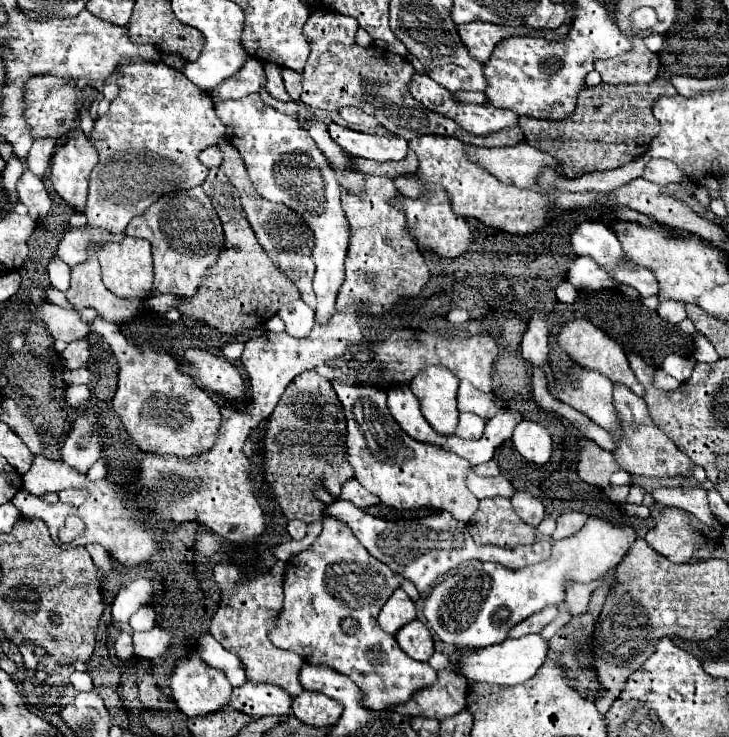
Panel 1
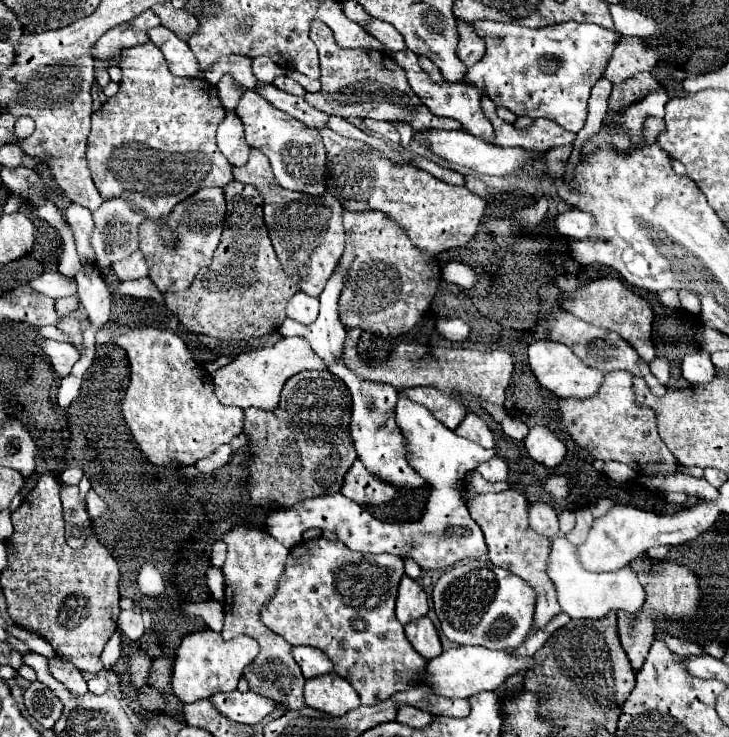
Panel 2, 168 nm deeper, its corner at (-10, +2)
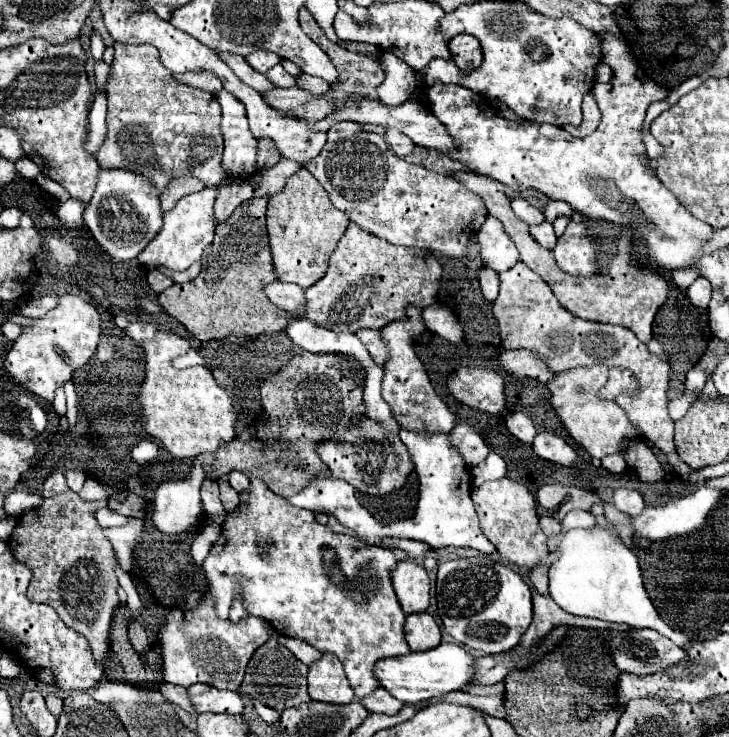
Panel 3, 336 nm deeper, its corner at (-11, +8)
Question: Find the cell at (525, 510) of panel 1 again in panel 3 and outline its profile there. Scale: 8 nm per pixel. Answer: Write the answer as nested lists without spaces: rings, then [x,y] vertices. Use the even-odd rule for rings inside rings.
[[[550,515],[540,517],[540,527],[542,527],[542,531],[544,531],[546,537],[554,537],[554,535],[558,535],[562,531],[560,529],[560,521],[556,517],[550,517]]]

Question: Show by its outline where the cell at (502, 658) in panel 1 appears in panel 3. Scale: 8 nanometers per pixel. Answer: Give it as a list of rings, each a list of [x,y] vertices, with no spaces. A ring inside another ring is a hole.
[[[442,643],[432,651],[410,653],[394,659],[382,659],[380,663],[376,663],[376,677],[380,677],[380,685],[404,703],[420,703],[450,691],[464,689],[472,683],[474,673],[474,657],[464,647],[454,643]]]

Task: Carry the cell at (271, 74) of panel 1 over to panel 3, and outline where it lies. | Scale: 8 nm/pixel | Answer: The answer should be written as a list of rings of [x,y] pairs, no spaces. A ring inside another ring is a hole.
[[[282,65],[272,67],[268,71],[268,79],[272,79],[272,83],[276,83],[276,87],[292,87],[292,85],[296,85],[296,79],[292,75],[288,75]]]

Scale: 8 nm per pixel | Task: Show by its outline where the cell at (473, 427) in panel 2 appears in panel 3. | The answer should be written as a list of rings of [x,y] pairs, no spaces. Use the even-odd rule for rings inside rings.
[[[458,423],[450,431],[450,435],[452,435],[454,447],[458,447],[458,451],[464,455],[464,461],[468,463],[468,467],[474,467],[476,463],[480,463],[480,459],[488,455],[488,445],[484,443],[482,435],[468,423]]]

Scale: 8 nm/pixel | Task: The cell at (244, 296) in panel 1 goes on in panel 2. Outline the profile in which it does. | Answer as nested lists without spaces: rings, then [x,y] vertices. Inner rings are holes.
[[[231,181],[223,191],[227,199],[225,229],[209,271],[199,271],[189,289],[165,293],[165,305],[191,333],[223,341],[263,337],[279,329],[287,317],[285,305],[299,289],[285,275],[273,251],[263,221],[263,195],[253,185],[239,181]]]

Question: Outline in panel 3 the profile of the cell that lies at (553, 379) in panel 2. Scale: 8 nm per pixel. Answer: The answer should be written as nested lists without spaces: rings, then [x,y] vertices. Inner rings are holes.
[[[504,351],[500,355],[500,367],[516,377],[532,377],[540,383],[548,383],[558,375],[536,351]]]

